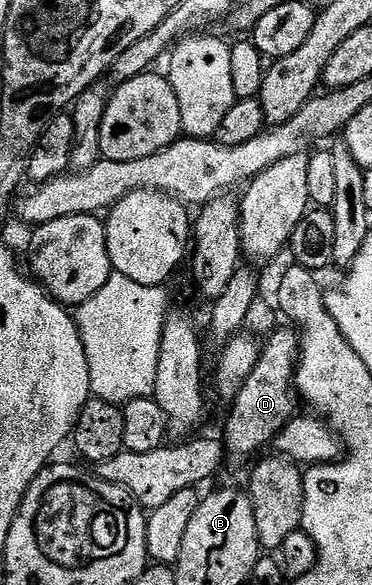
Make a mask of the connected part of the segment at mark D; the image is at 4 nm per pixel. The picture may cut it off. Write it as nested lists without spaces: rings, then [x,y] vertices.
[[[297,330],[274,331],[270,335],[267,343],[261,344],[258,352],[258,360],[252,369],[252,373],[244,381],[240,393],[232,400],[234,407],[230,411],[230,416],[226,419],[226,439],[224,447],[238,459],[246,459],[249,455],[254,455],[265,443],[273,444],[277,440],[286,424],[295,418],[294,399],[296,403],[296,388],[294,386],[294,373],[298,365],[298,353],[300,350],[300,336]]]

